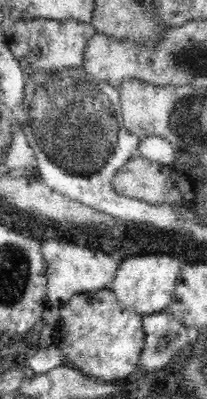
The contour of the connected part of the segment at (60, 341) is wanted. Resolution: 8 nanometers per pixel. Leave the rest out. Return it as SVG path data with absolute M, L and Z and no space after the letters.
M109 287L75 296L59 310L60 321L56 325L58 333L54 333L53 345L63 351L64 359L72 367L103 383L125 378L138 368L138 360L146 342L143 314L122 307Z

